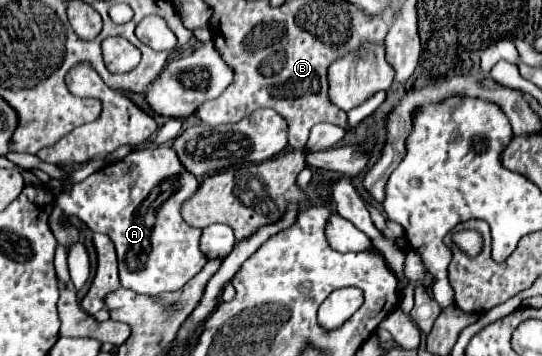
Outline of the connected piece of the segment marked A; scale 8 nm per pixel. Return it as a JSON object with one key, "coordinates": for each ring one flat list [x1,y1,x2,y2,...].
{"coordinates":[[154,146,130,152,124,160,100,168,84,182,74,184,70,192,60,192,54,198,54,206,58,206,66,216,76,216,78,220,82,220,92,232,102,232,110,236,118,252,122,288,128,288,136,294,156,296,166,290,180,290,208,262,208,258,200,250,202,230,188,226,180,216,182,202,198,188,198,184,200,182,196,180,196,176,192,176,182,166,174,148]]}

